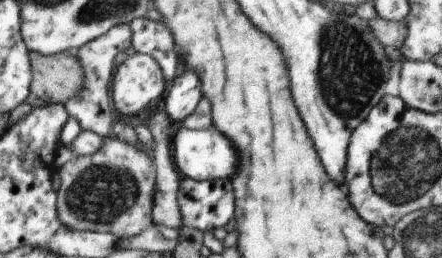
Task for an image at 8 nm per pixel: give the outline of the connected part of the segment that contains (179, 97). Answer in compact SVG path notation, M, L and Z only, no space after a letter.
M181 74L175 78L163 97L167 116L177 127L190 116L201 101L201 80L197 74Z

